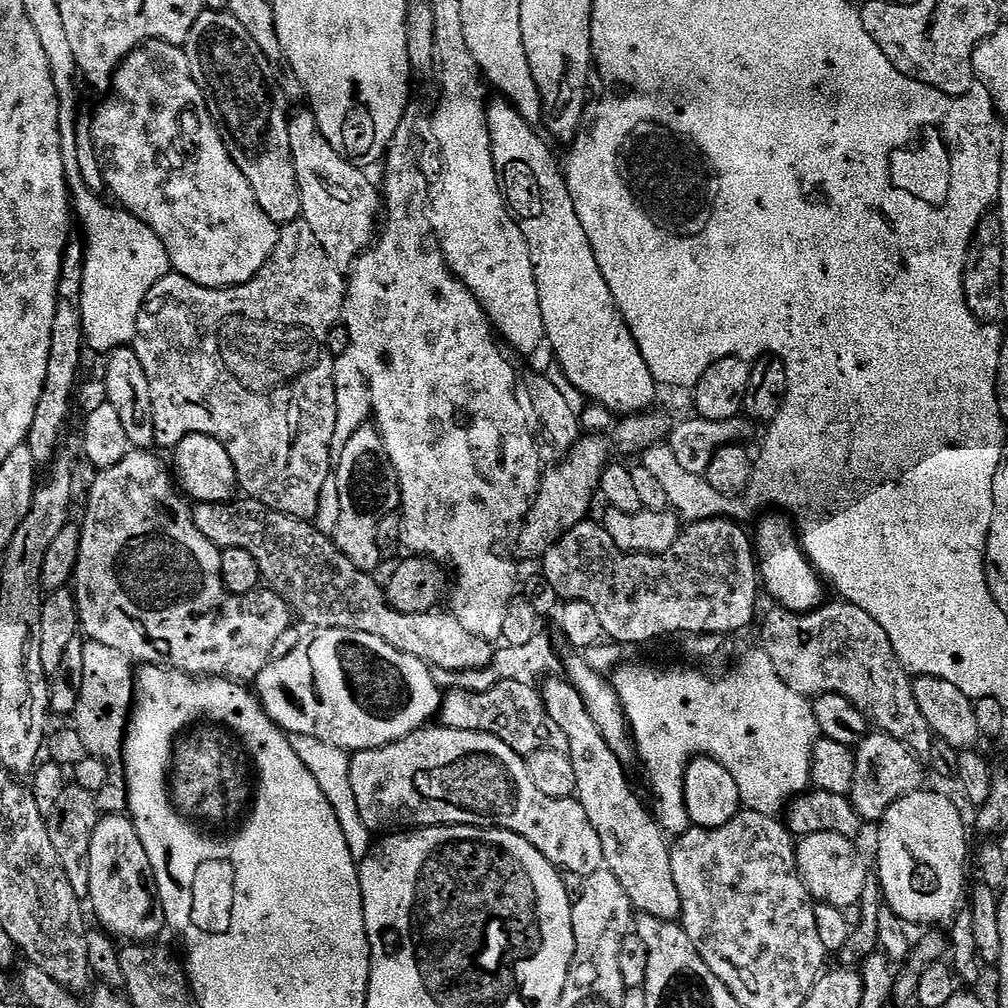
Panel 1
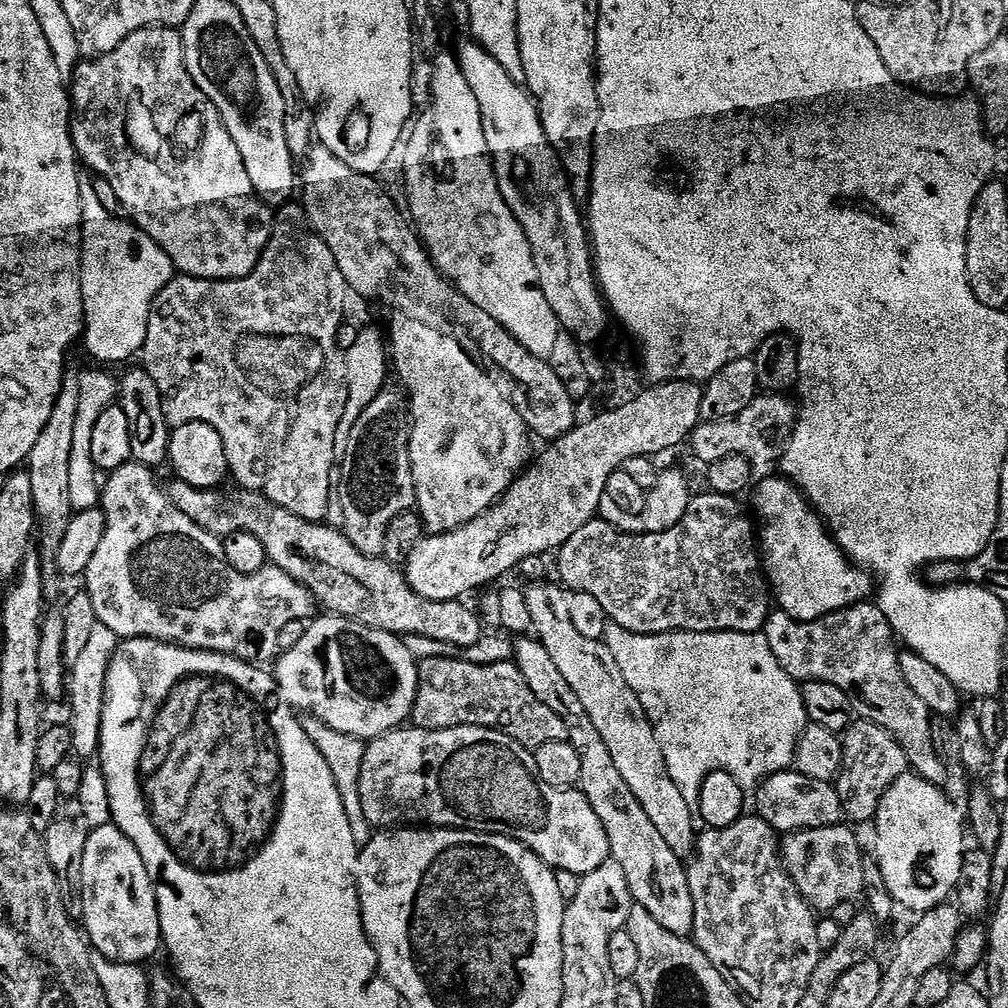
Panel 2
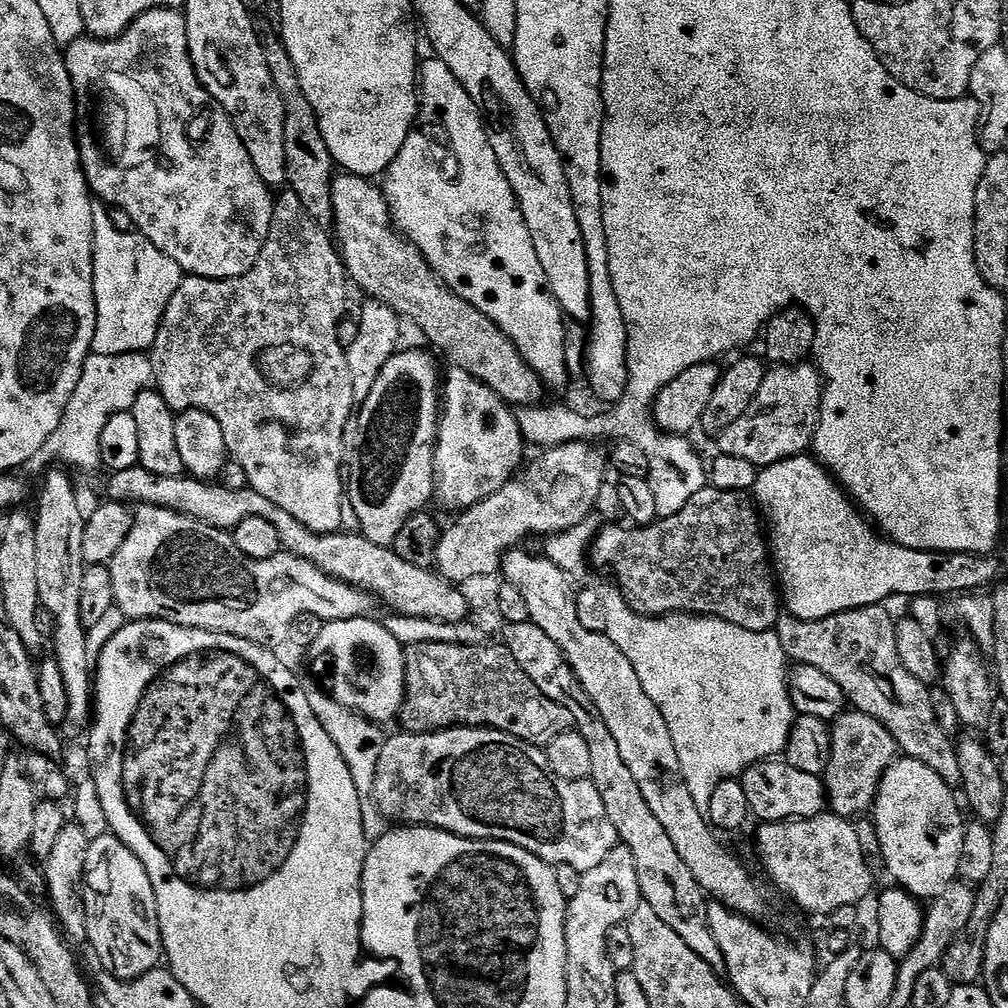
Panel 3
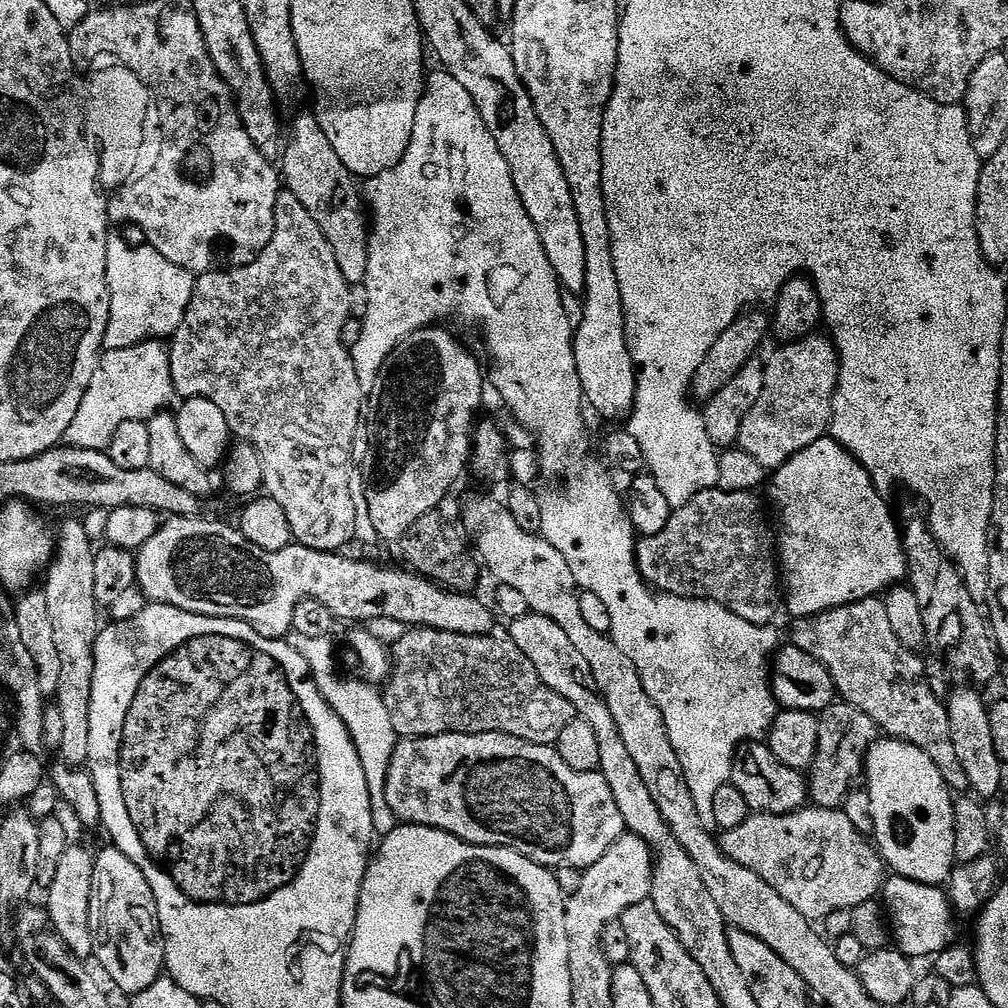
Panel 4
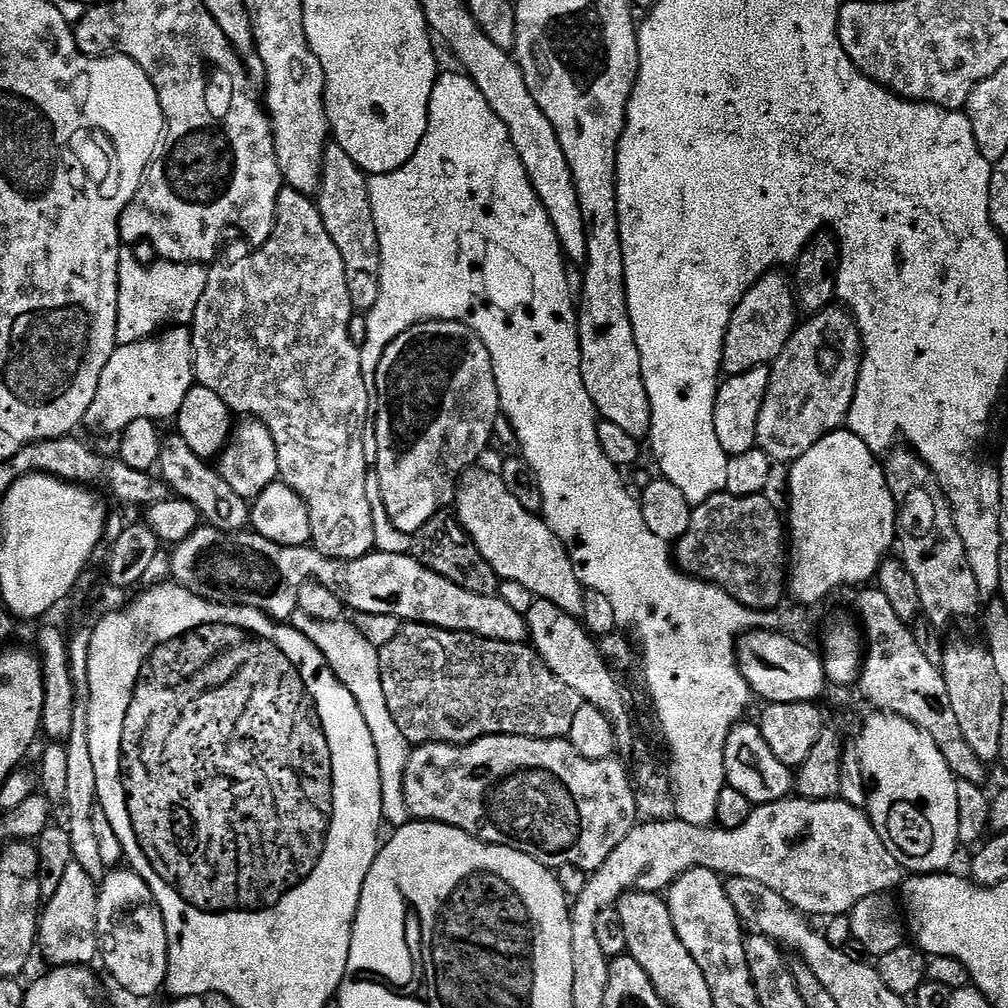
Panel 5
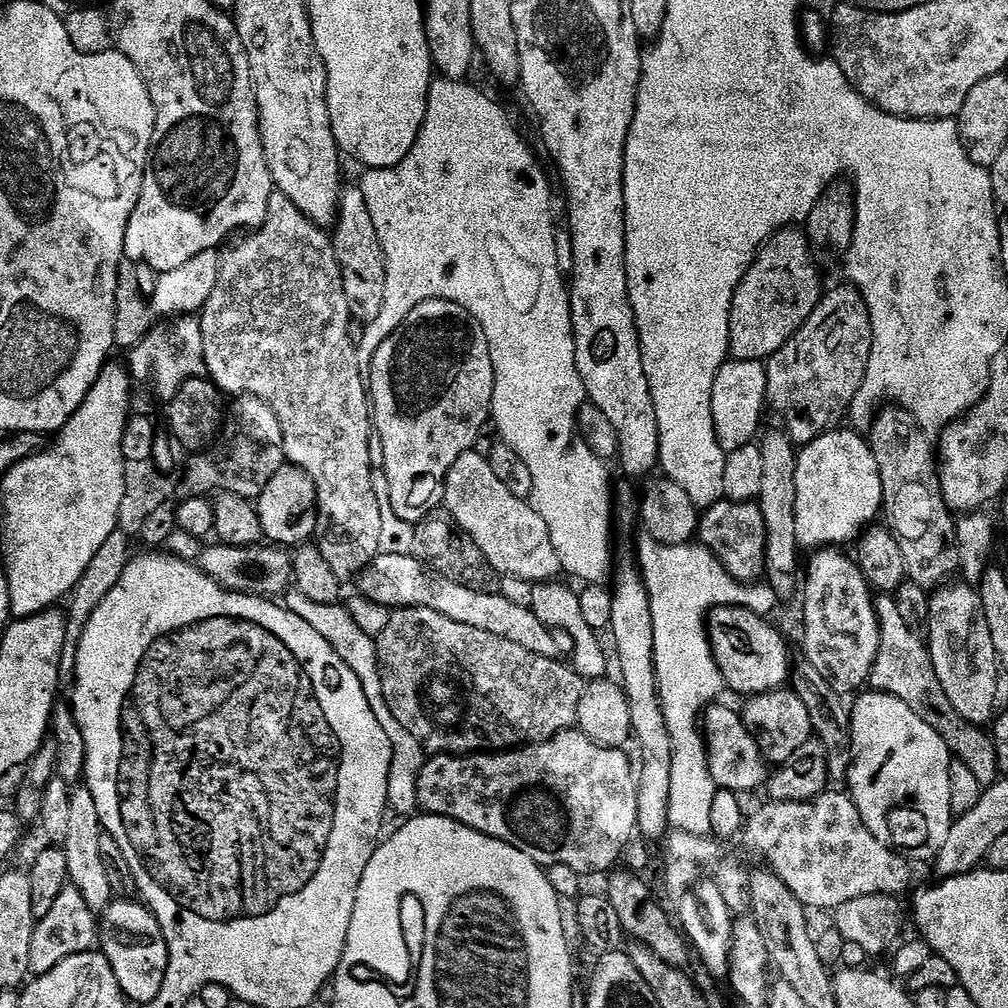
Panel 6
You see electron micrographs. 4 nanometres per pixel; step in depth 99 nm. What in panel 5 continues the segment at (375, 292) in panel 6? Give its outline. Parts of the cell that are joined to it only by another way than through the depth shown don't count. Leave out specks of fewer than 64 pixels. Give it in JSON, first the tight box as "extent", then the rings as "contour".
{"extent":[314,142,378,285],"contour":[[[335,142],[325,147],[314,203],[326,226],[326,234],[330,234],[334,246],[338,246],[338,254],[342,258],[345,273],[350,277],[351,283],[353,285],[366,283],[367,272],[375,273],[378,268],[376,231],[368,201],[368,185],[365,173],[360,171],[358,165]]]}

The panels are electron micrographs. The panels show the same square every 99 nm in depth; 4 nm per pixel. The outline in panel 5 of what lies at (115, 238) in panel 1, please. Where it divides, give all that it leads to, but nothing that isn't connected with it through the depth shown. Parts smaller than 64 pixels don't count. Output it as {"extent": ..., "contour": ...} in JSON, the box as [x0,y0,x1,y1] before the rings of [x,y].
{"extent":[116,259,208,344],"contour":[[[161,259],[155,263],[148,265],[124,260],[120,264],[120,293],[116,296],[116,336],[120,344],[151,337],[167,325],[164,323],[179,308],[191,309],[208,281],[204,264],[176,264],[173,260]]]}

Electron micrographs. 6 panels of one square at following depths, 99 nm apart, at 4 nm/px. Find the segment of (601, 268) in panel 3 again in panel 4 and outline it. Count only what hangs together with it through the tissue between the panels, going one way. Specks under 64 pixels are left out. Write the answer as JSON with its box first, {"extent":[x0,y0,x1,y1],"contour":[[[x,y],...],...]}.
{"extent":[574,280,636,421],"contour":[[[585,280],[584,288],[592,288],[592,296],[582,296],[584,317],[575,325],[574,358],[578,366],[578,378],[582,382],[584,399],[589,409],[593,408],[608,420],[623,421],[636,405],[636,367],[630,358],[630,350],[624,333],[624,307],[622,294],[618,290],[618,280]]]}

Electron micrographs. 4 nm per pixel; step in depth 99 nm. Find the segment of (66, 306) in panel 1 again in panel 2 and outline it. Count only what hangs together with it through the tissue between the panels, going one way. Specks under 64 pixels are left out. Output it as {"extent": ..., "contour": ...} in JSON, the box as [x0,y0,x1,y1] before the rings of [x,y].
{"extent":[26,374,79,562],"contour":[[[72,374],[65,375],[64,385],[58,394],[58,402],[54,402],[54,414],[50,414],[46,430],[38,434],[38,442],[34,442],[34,450],[26,461],[30,490],[34,490],[34,506],[38,517],[38,546],[40,544],[42,548],[41,557],[48,562],[55,561],[65,538],[68,523],[72,521],[74,515],[70,506],[70,450],[74,450],[74,426],[79,397],[79,379]]]}

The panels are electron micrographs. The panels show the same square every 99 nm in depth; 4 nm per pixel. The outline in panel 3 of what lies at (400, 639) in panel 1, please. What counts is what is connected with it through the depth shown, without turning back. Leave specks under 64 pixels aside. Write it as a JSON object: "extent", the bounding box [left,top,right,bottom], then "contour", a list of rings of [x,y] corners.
{"extent":[110,466,469,624],"contour":[[[139,466],[111,473],[110,479],[113,501],[133,500],[133,505],[136,506],[158,506],[200,520],[212,528],[232,530],[237,524],[246,522],[246,518],[266,518],[266,522],[270,522],[278,530],[280,547],[285,553],[317,564],[327,576],[344,584],[353,584],[355,588],[363,588],[377,601],[385,600],[392,607],[389,609],[393,613],[441,620],[447,624],[463,624],[469,619],[468,600],[451,580],[444,579],[427,567],[406,562],[392,548],[378,546],[362,535],[344,536],[343,531],[338,531],[320,536],[317,532],[311,532],[309,528],[302,526],[302,522],[298,522],[298,518],[286,514],[286,510],[270,502],[270,498],[262,498],[262,494],[258,494],[250,486],[223,488],[216,484],[220,482],[197,480],[187,474],[154,474]]]}

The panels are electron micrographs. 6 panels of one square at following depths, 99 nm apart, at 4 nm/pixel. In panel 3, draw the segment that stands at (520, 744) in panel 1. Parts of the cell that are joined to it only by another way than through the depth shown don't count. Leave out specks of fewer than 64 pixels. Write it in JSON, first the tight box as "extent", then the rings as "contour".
{"extent":[398,642,574,746],"contour":[[[491,642],[483,644],[414,644],[404,653],[404,705],[400,707],[398,724],[405,733],[409,732],[443,732],[446,728],[493,728],[510,734],[527,744],[546,746],[558,734],[573,731],[574,721],[566,706],[558,706],[530,682],[514,662],[508,649],[503,646],[495,648]]]}

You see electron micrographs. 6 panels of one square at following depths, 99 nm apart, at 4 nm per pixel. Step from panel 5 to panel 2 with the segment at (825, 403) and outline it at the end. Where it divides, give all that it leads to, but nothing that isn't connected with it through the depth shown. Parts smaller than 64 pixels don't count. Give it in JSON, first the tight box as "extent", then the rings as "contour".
{"extent":[690,394,798,466],"contour":[[[760,394],[742,414],[734,414],[721,420],[704,420],[696,425],[690,437],[692,452],[704,466],[718,462],[727,456],[745,456],[753,465],[775,465],[784,454],[792,430],[796,427],[798,408],[784,394]]]}

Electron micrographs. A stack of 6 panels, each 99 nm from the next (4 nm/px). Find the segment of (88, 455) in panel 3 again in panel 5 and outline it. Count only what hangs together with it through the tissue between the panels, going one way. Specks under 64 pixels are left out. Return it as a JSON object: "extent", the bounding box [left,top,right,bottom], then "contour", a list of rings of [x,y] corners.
{"extent":[83,327,194,428],"contour":[[[187,327],[168,331],[116,346],[96,380],[96,393],[88,404],[88,412],[86,408],[83,413],[85,425],[88,423],[92,428],[99,424],[119,425],[120,416],[124,416],[125,421],[146,418],[156,422],[167,416],[168,419],[175,417],[186,394],[194,386],[192,337]]]}

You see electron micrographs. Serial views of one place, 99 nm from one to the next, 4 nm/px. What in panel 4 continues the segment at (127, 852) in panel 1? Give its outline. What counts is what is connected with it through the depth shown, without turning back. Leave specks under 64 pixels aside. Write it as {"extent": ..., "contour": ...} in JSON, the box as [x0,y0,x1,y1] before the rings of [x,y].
{"extent":[90,846,165,994],"contour":[[[107,846],[95,853],[96,865],[90,894],[90,934],[92,956],[104,967],[104,972],[127,994],[135,994],[154,986],[154,982],[165,971],[164,942],[160,934],[160,919],[156,917],[156,899],[150,890],[150,882],[115,846]]]}

